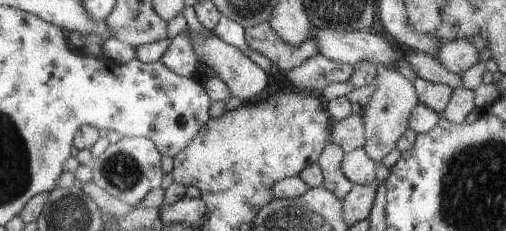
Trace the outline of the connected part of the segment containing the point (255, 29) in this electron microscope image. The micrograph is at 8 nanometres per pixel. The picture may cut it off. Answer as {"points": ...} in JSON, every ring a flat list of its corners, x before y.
{"points":[[269,21,245,28,244,41,248,49,267,57,280,71,286,71,317,54,313,39,308,36,301,44,290,45,271,28]]}

